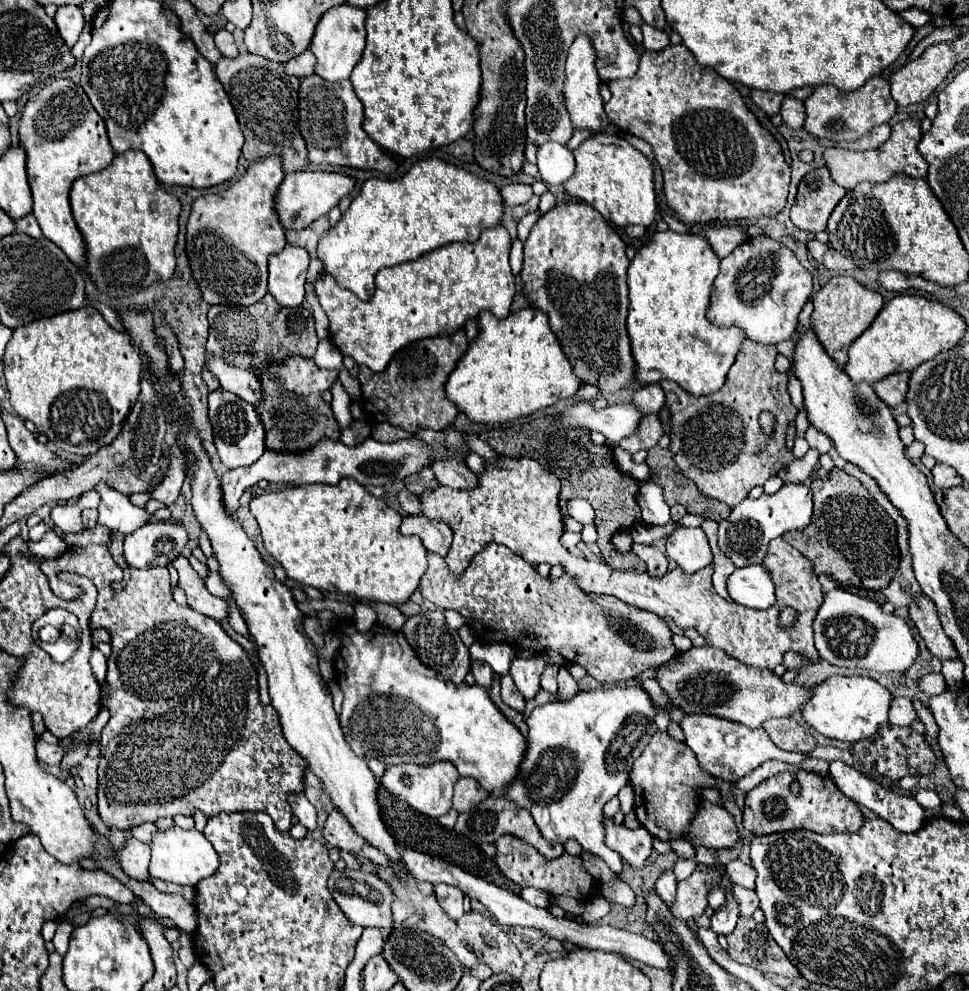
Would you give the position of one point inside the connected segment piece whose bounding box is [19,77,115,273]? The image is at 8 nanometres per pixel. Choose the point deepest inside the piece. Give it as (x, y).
(64, 137)

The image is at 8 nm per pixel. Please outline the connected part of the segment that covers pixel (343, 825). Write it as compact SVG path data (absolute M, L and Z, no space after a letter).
M333 809L325 821L323 839L327 847L345 853L359 853L365 847L365 839L353 833L353 827L349 827L349 821L345 821L345 815L339 813L337 809Z

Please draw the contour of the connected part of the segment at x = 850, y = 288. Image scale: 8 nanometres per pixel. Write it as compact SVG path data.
M839 275L833 277L815 297L813 297L813 313L811 313L811 329L817 335L817 341L825 347L829 357L837 361L841 367L847 363L849 345L873 323L879 309L883 307L883 297L857 283L853 277Z

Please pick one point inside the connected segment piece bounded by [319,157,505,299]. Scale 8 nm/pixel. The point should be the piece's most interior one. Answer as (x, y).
(389, 222)

